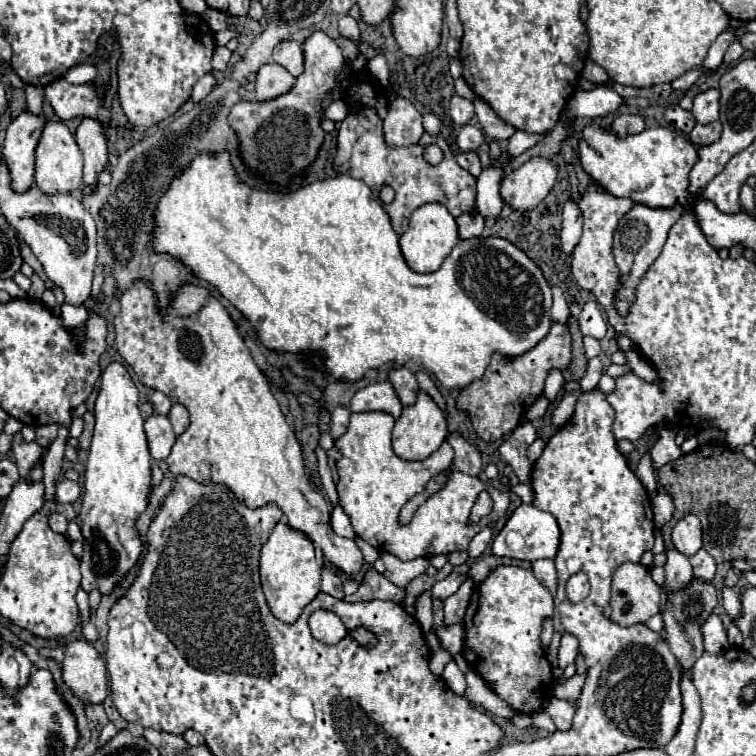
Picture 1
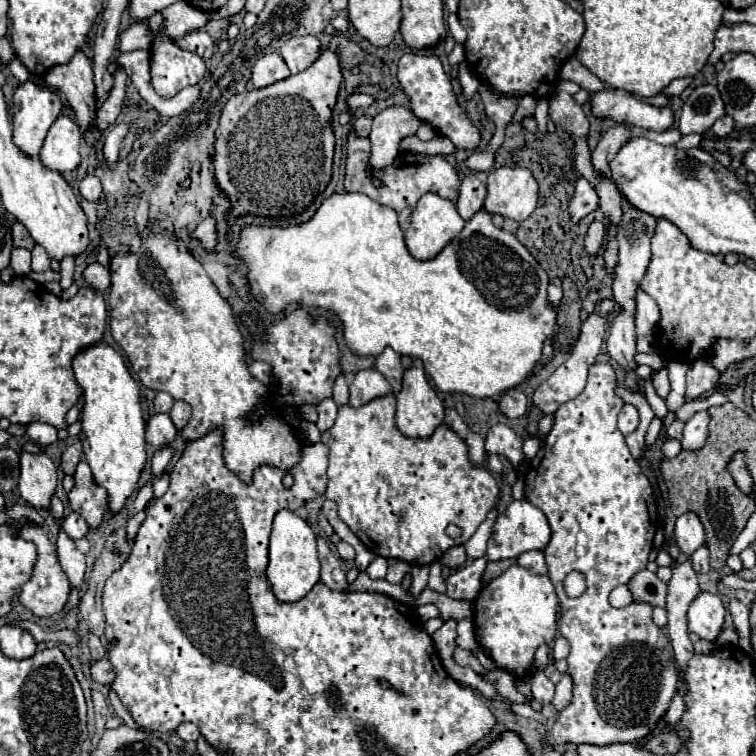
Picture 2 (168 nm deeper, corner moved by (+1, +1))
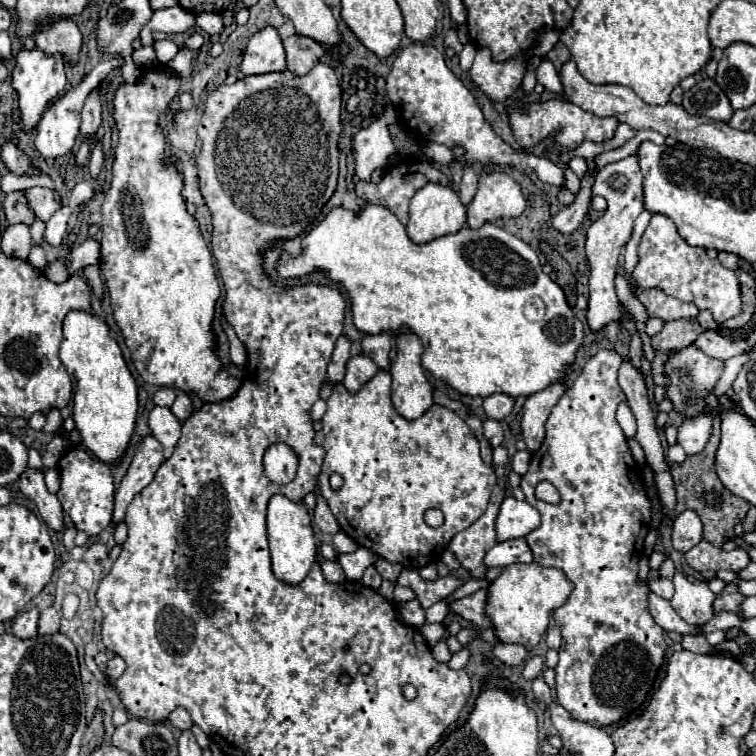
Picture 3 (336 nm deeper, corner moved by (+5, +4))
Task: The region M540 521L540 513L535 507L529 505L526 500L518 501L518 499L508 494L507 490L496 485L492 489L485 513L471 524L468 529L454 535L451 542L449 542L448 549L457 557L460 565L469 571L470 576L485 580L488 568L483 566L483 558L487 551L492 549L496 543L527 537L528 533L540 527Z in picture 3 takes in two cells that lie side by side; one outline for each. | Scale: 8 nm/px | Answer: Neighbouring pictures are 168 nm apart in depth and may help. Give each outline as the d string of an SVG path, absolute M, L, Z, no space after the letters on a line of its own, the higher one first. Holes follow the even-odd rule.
M496 485L491 492L487 510L468 529L451 538L448 549L457 557L460 565L465 567L470 576L485 580L488 568L483 566L483 558L496 544L495 520L507 490Z
M507 494L495 520L496 543L525 538L540 527L540 521L540 513L535 507Z

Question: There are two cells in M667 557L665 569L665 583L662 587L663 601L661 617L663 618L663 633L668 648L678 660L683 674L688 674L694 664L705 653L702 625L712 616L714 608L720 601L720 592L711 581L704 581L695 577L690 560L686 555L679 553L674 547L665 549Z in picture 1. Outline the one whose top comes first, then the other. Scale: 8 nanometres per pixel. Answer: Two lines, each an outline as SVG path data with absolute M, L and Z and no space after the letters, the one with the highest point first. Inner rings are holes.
M674 547L665 549L664 554L667 560L663 566L665 583L662 591L683 589L695 576L689 558L679 553Z
M693 577L688 585L679 590L663 591L661 617L663 618L663 633L668 648L678 660L683 674L688 674L694 664L705 653L702 625L712 616L714 608L720 603L720 592L711 581Z

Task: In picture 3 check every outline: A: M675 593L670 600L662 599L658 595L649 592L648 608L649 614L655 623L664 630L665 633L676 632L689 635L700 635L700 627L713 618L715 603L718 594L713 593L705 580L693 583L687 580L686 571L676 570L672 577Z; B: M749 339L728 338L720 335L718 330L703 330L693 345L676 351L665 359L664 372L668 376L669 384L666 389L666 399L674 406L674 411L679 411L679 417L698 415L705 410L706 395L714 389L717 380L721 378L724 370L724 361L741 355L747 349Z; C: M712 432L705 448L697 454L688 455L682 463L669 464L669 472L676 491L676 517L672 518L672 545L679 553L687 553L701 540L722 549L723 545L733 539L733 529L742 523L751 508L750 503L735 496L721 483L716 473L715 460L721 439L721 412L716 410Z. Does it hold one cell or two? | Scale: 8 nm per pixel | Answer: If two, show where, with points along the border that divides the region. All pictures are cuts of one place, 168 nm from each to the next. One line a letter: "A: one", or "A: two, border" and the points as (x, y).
A: two, border (670, 600), (672, 608), (686, 622), (699, 628)
B: two, border (692, 345), (708, 355), (723, 362)
C: two, border (676, 511), (690, 508), (698, 516), (702, 525), (703, 539)

